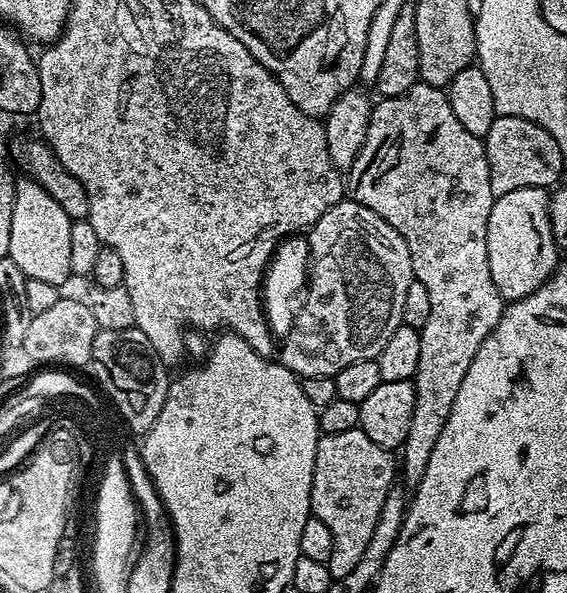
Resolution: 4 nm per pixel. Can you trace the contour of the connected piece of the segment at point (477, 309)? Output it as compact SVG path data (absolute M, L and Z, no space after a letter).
M418 81L407 94L390 99L382 98L380 102L374 106L367 129L367 141L363 141L363 149L348 172L347 179L351 184L351 198L359 205L367 205L367 209L371 209L371 213L379 213L379 217L383 217L383 221L387 221L387 225L391 225L407 241L407 249L411 253L414 280L423 284L427 289L427 297L431 301L431 314L427 316L427 325L423 325L419 329L421 332L419 369L413 374L411 380L415 389L415 413L411 417L411 429L405 438L405 445L399 451L401 462L399 469L402 478L405 477L404 486L416 489L423 481L423 475L427 473L427 461L431 461L431 449L435 449L435 441L439 441L439 433L443 433L443 425L447 425L447 417L451 417L451 405L455 405L455 393L459 393L459 385L463 385L463 377L467 373L467 369L471 369L471 361L475 361L475 353L479 353L479 345L483 345L483 341L487 341L487 337L501 320L503 300L499 289L495 289L495 281L491 281L491 265L487 265L487 217L491 217L491 205L495 197L491 193L491 173L489 172L485 144L482 139L467 133L467 129L463 129L463 124L455 118L455 113L451 109L448 94L442 88Z

